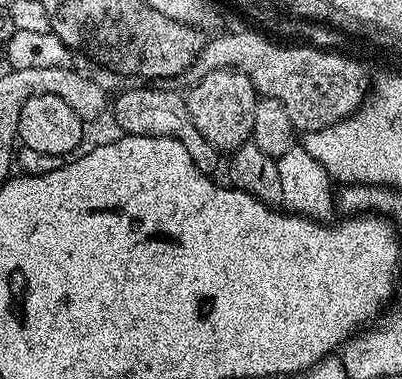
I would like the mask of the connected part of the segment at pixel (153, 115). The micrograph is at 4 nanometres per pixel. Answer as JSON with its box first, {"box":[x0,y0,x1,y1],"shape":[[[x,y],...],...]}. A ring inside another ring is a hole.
{"box":[111,85,219,176],"shape":[[[133,85],[130,91],[125,91],[117,100],[112,100],[111,115],[126,135],[154,135],[167,137],[179,141],[187,153],[191,153],[191,161],[195,161],[197,168],[204,175],[212,176],[217,167],[219,152],[217,148],[195,129],[195,121],[191,121],[191,113],[185,104],[185,95],[182,92],[168,91],[165,85]]]}

